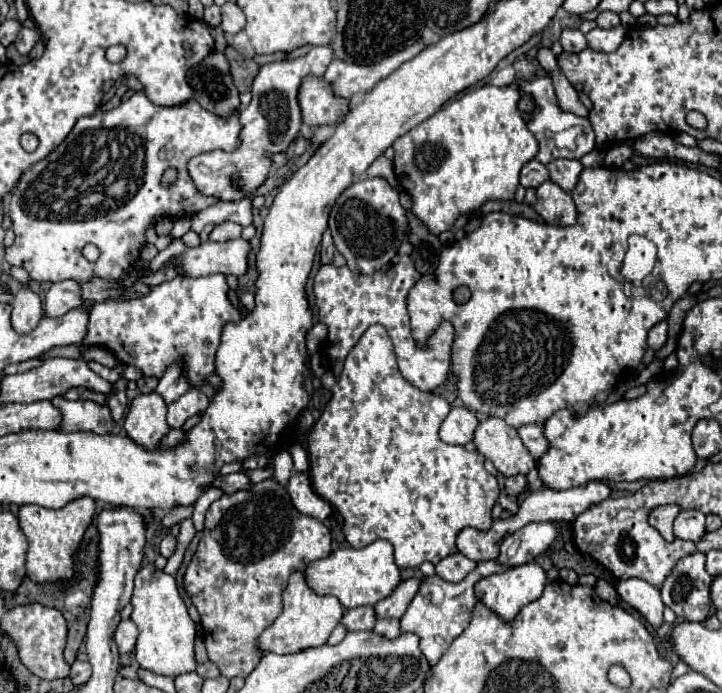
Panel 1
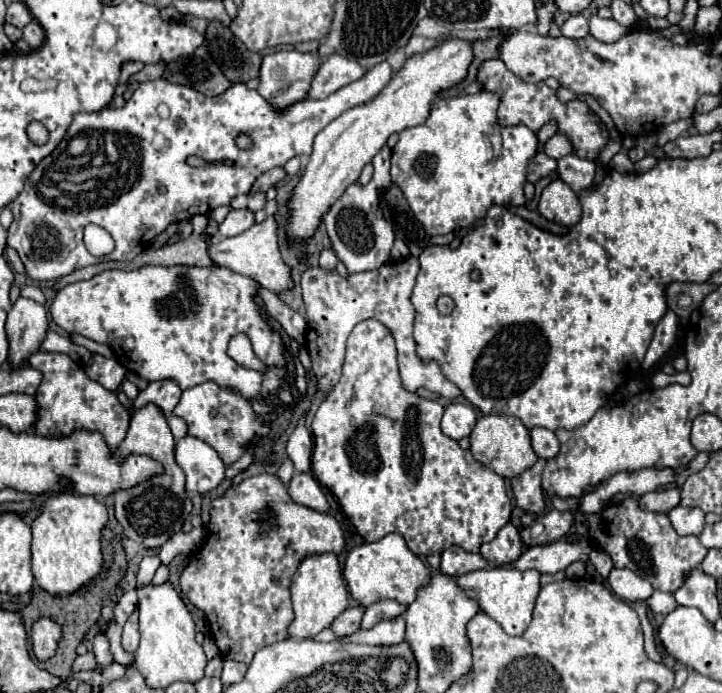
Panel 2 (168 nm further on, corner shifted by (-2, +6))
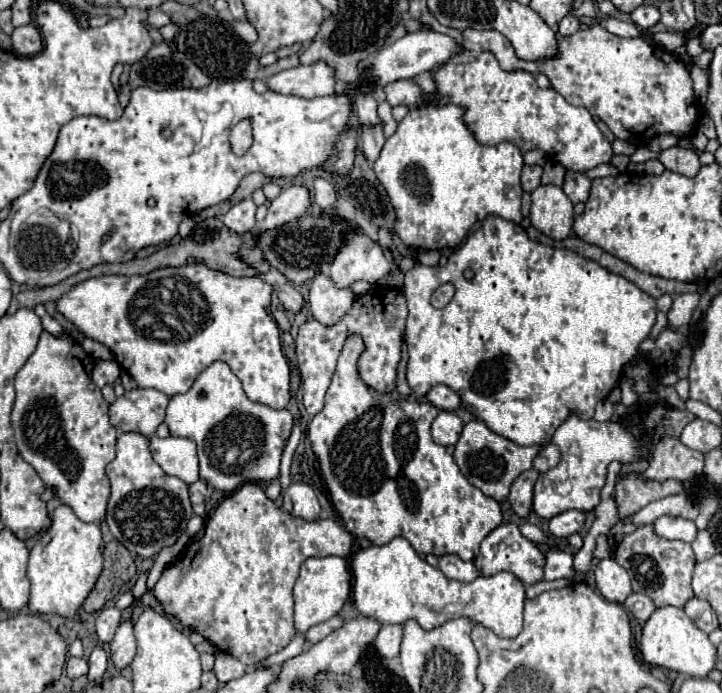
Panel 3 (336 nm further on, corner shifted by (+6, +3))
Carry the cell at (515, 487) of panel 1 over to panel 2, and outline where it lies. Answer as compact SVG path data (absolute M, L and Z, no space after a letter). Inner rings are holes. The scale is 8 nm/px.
M538 459L538 463L530 469L526 469L524 473L520 473L518 477L512 479L512 491L516 497L516 503L520 509L530 511L530 513L540 513L544 509L544 495L542 495L542 487L540 487L540 475L544 469L546 461Z

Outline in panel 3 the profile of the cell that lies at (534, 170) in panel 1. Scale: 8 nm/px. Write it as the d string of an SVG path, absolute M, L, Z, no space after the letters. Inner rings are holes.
M524 166L522 168L522 188L524 192L534 192L540 186L542 168L540 166Z

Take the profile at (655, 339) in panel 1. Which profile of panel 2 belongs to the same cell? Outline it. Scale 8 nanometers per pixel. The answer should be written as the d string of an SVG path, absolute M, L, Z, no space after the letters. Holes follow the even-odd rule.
M668 311L668 313L660 319L660 323L656 325L654 339L652 339L650 347L648 347L646 359L644 359L644 363L642 363L644 371L650 369L650 367L670 349L670 345L672 345L674 339L676 339L676 327L678 327L676 313L674 313L674 311Z

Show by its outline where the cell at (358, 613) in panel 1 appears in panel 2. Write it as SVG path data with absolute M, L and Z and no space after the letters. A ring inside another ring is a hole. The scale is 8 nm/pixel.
M350 607L344 613L340 613L332 623L332 631L336 633L336 637L346 637L356 633L360 629L362 615L364 615L364 607Z

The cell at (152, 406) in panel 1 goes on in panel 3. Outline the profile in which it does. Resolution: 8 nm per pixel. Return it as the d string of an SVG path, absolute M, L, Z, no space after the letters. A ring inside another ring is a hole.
M134 432L118 436L116 458L106 466L106 474L112 482L112 494L110 494L108 510L106 510L106 524L108 524L110 532L116 536L116 540L120 544L124 544L132 554L142 556L142 558L152 558L162 548L168 548L168 546L176 544L176 540L186 530L188 520L192 518L192 506L190 506L190 500L188 500L188 486L180 478L168 476L152 460L152 454L148 450L148 438L142 436L142 434L134 434Z

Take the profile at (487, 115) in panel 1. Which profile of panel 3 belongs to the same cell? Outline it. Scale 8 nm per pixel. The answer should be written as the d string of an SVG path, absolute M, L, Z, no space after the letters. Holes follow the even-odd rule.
M454 104L410 108L396 132L386 140L378 160L372 162L372 170L394 206L396 234L416 252L456 248L476 222L492 214L514 224L522 222L520 200L524 190L520 186L520 172L524 162L520 150L510 142L502 142L498 146L478 144L472 132L466 128L462 114L464 110Z

